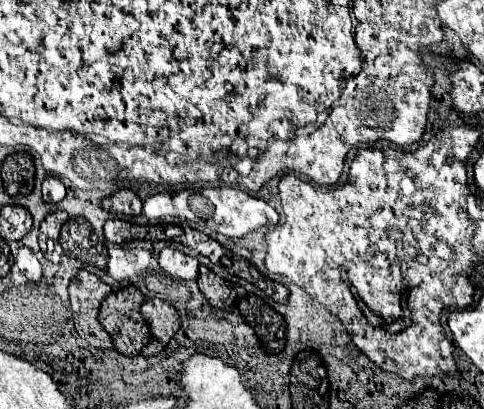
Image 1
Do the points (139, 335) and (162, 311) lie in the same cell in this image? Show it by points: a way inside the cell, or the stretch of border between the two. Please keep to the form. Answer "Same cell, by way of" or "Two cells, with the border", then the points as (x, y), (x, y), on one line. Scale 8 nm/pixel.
Two cells, with the border (141, 354), (141, 351), (151, 340), (151, 332), (140, 312), (145, 299)

